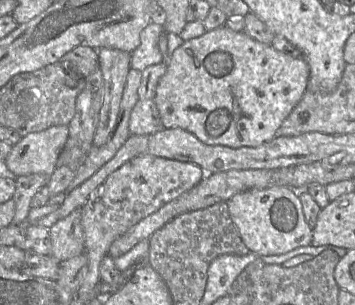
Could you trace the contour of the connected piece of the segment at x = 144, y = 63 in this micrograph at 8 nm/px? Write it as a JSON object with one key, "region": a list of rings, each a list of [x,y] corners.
{"region":[[[150,23],[140,33],[140,45],[131,53],[132,69],[142,72],[151,65],[163,62],[163,55],[158,47],[158,40],[164,33],[164,27]]]}

